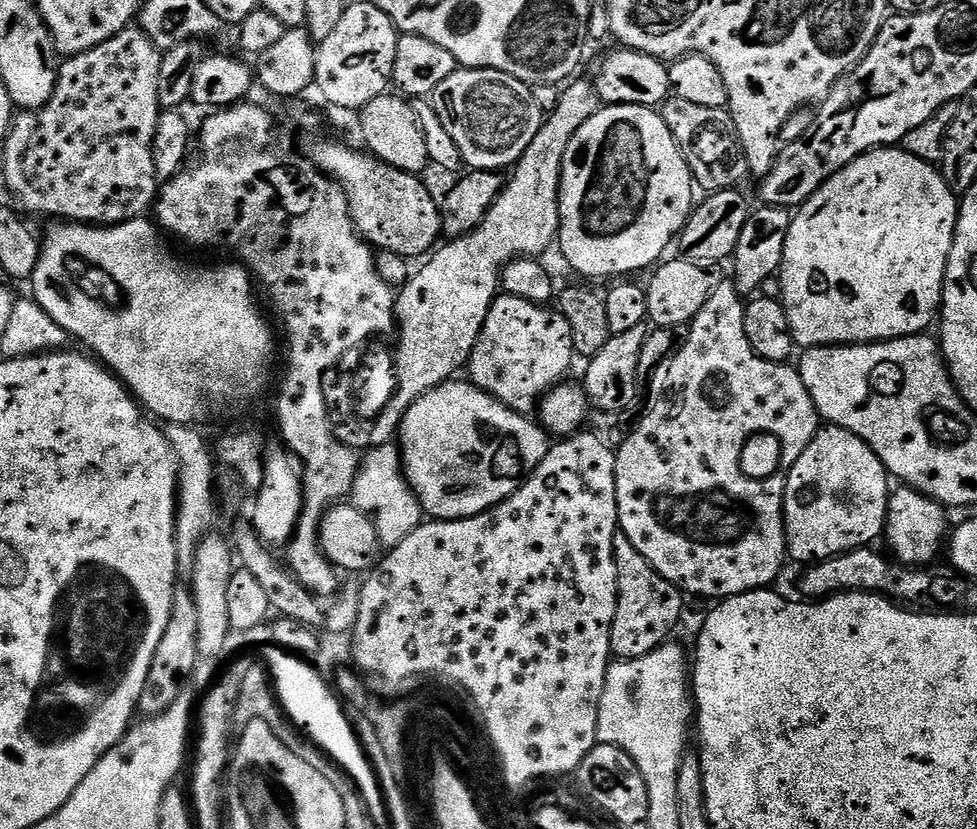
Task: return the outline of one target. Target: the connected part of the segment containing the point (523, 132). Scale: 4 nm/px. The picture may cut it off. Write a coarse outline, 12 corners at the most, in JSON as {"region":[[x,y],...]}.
{"region":[[457,67],[430,103],[461,161],[508,170],[545,118],[529,85]]}

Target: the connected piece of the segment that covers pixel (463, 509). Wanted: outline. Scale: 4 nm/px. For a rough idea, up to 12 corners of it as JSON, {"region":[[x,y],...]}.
{"region":[[453,378],[400,423],[432,520],[487,512],[546,458],[543,427]]}

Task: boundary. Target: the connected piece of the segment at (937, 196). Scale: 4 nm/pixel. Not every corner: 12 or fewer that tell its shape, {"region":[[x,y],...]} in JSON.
{"region":[[896,146],[795,209],[797,349],[921,335],[958,196]]}

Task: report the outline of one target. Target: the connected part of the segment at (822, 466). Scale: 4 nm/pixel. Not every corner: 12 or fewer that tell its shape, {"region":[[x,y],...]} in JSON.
{"region":[[821,426],[786,475],[788,556],[875,545],[890,477]]}

